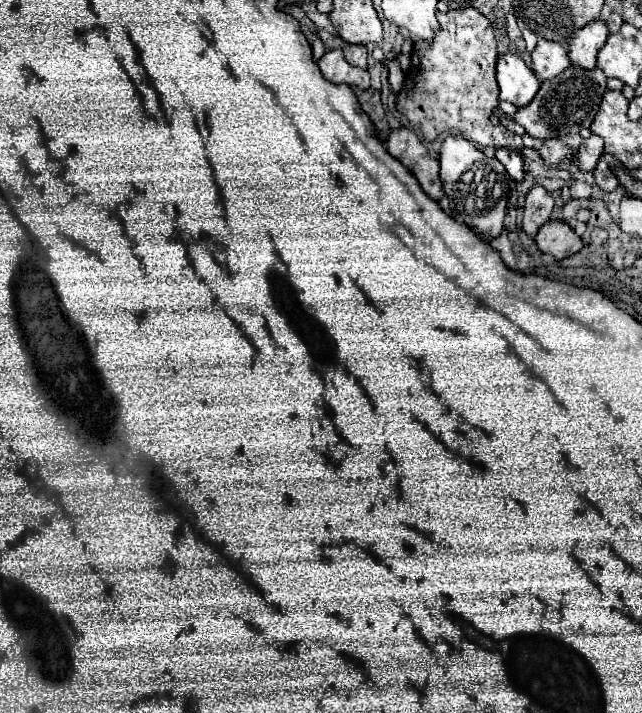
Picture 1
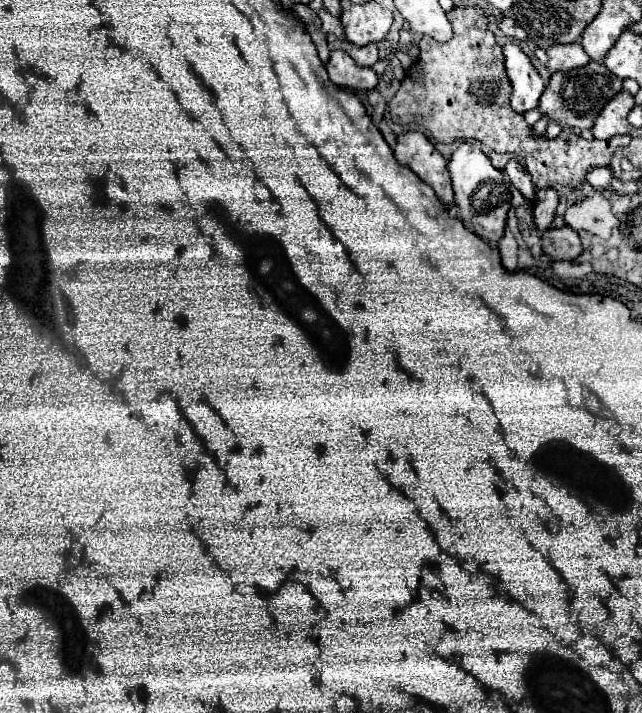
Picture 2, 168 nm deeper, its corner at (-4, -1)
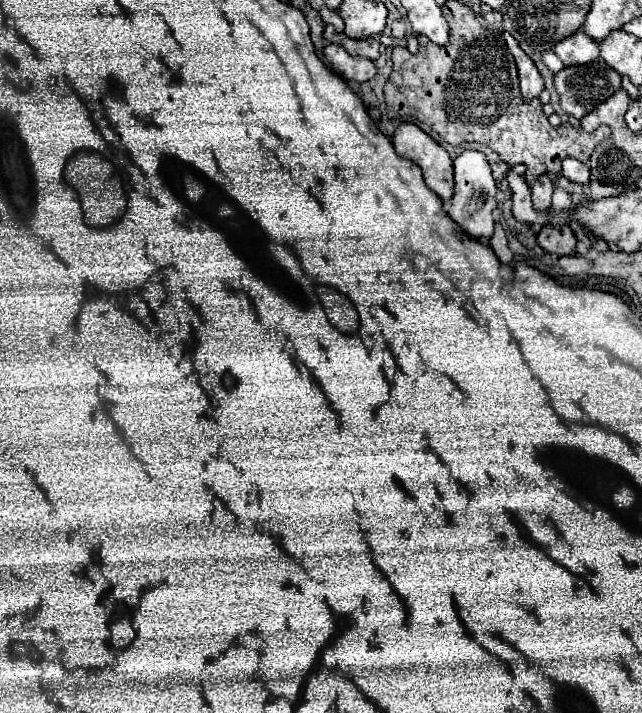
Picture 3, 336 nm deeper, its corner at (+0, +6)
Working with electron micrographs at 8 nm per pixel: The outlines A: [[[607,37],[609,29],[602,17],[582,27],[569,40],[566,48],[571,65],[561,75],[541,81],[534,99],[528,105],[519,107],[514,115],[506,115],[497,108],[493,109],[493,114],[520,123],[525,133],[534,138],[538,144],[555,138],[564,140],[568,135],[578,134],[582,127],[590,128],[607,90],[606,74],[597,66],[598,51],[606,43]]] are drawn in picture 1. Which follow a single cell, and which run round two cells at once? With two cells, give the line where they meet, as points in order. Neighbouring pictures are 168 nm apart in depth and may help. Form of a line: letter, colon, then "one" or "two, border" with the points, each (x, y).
A: two, border (571, 65), (577, 65), (586, 69), (596, 67)

